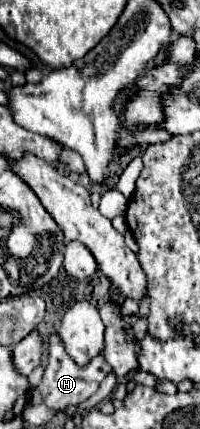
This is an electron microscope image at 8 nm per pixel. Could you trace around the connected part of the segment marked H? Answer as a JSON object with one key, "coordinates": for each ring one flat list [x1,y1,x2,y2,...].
{"coordinates":[[52,333,48,339,48,365,44,369,44,377,38,385,38,391,42,393,44,405,52,411,62,411,68,405,78,405,82,401,86,401,90,395,94,395,100,387,100,383,104,381,104,377,112,371,112,367,106,363,104,355,96,355,90,359,88,365,78,365,64,349,64,343,60,339,60,335]]}

